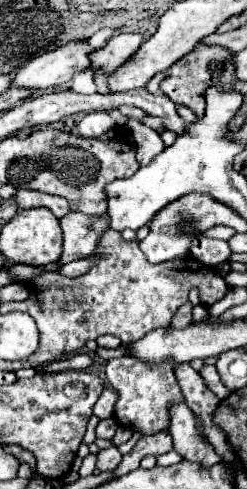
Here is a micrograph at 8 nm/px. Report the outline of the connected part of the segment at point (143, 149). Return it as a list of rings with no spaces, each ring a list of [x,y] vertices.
[[[132,118],[126,126],[132,130],[132,136],[136,140],[136,160],[140,166],[144,166],[144,162],[152,162],[152,158],[156,158],[166,148],[160,140],[160,134],[144,126],[140,120]]]

